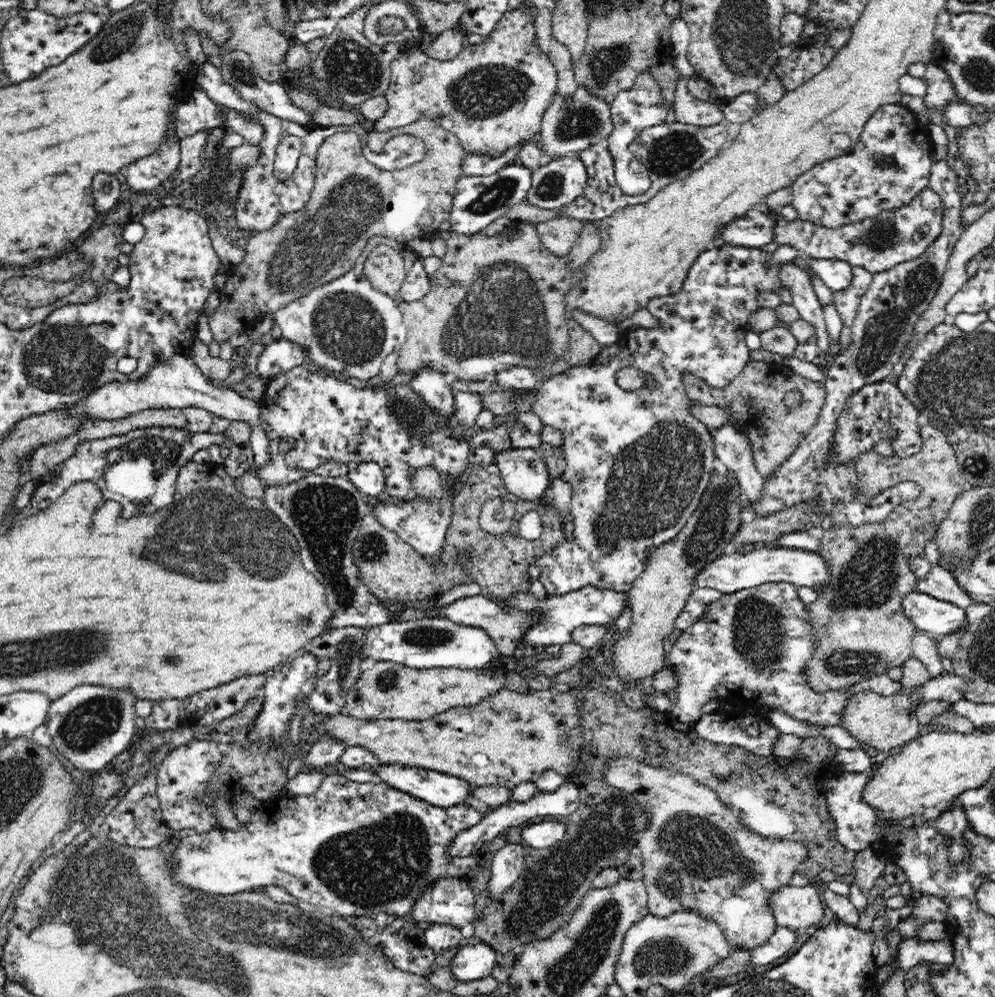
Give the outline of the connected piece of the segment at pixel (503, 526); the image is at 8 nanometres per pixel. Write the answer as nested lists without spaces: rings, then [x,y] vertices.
[[[502,497],[486,501],[479,514],[480,526],[490,534],[502,534],[511,529],[515,504]]]

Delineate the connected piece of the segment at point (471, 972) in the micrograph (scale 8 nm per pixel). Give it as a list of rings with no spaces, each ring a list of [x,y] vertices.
[[[486,943],[466,945],[451,959],[449,970],[460,981],[480,980],[490,976],[498,963],[496,951]]]

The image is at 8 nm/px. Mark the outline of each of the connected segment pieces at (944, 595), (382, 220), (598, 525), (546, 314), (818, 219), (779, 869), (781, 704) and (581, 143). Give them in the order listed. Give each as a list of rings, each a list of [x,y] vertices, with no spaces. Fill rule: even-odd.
[[[935,538],[934,542],[930,542],[930,546],[926,546],[926,558],[931,568],[924,580],[918,580],[918,593],[929,594],[963,609],[970,606],[973,600],[960,588],[952,574],[938,564],[939,550]]]
[[[422,118],[414,121],[412,125],[381,133],[370,131],[367,133],[366,144],[372,151],[378,153],[390,138],[399,134],[411,134],[422,139],[427,153],[417,163],[393,171],[381,170],[368,160],[364,160],[363,143],[356,134],[350,138],[348,131],[332,134],[320,146],[317,150],[314,188],[311,190],[307,205],[301,211],[282,217],[268,230],[248,237],[247,243],[242,247],[245,250],[243,261],[229,267],[227,281],[220,291],[220,306],[214,310],[209,320],[210,331],[216,343],[228,342],[231,337],[230,332],[236,332],[236,328],[239,328],[236,326],[238,322],[246,324],[254,316],[260,318],[274,314],[284,306],[288,306],[290,301],[297,301],[311,290],[344,275],[354,266],[368,239],[374,235],[394,239],[399,245],[406,244],[413,238],[427,238],[437,234],[440,224],[444,220],[449,220],[456,194],[456,180],[463,176],[462,160],[467,152],[462,149],[454,133],[448,133],[429,118]]]
[[[723,245],[721,247],[712,246],[708,250],[702,251],[698,255],[694,264],[689,268],[689,272],[682,284],[682,288],[678,294],[667,295],[666,297],[652,298],[647,302],[647,310],[652,317],[656,317],[660,321],[660,327],[647,330],[637,329],[632,331],[623,331],[618,342],[614,346],[603,347],[596,358],[592,359],[588,364],[582,366],[570,367],[566,372],[552,376],[546,382],[542,383],[536,389],[537,400],[533,404],[532,410],[541,418],[541,421],[548,426],[554,427],[562,435],[562,444],[560,447],[565,456],[566,467],[558,479],[564,479],[572,485],[572,498],[570,502],[571,514],[575,529],[571,539],[564,539],[562,542],[546,551],[535,562],[539,568],[539,580],[544,584],[544,588],[548,595],[562,596],[563,594],[574,592],[575,590],[586,586],[594,586],[600,589],[616,590],[626,592],[633,586],[634,582],[641,577],[642,572],[648,562],[648,554],[656,548],[661,548],[666,541],[672,541],[677,534],[684,530],[689,518],[693,516],[693,512],[700,506],[700,502],[712,480],[714,470],[714,459],[716,458],[717,442],[713,432],[703,422],[696,420],[694,415],[689,411],[692,400],[686,395],[682,382],[682,376],[690,373],[696,378],[700,378],[710,386],[724,387],[728,383],[732,383],[746,368],[750,362],[750,350],[748,350],[745,342],[745,336],[750,328],[748,327],[749,318],[752,312],[759,310],[759,297],[766,293],[778,293],[778,288],[783,288],[782,281],[778,277],[778,270],[782,267],[782,263],[770,265],[772,253],[763,251],[762,248],[738,247],[736,245]],[[634,368],[642,373],[652,376],[656,382],[656,388],[642,388],[633,391],[622,390],[618,386],[617,372],[621,369]]]
[[[586,221],[583,224],[582,230],[578,232],[578,236],[574,244],[572,244],[566,255],[558,255],[556,252],[550,250],[549,247],[544,246],[538,231],[536,231],[536,227],[534,227],[534,223],[513,222],[511,223],[511,229],[502,235],[496,236],[493,241],[489,240],[486,233],[476,233],[466,236],[465,234],[458,234],[454,231],[450,231],[446,234],[444,239],[446,241],[447,251],[441,259],[440,268],[438,268],[438,270],[431,276],[428,295],[415,301],[408,302],[401,297],[402,286],[404,279],[406,278],[407,270],[405,269],[404,257],[396,249],[396,246],[391,247],[386,244],[378,244],[378,246],[375,246],[370,251],[370,254],[367,256],[365,263],[363,264],[364,275],[366,275],[366,278],[372,283],[372,286],[376,290],[379,290],[383,294],[386,294],[395,300],[398,311],[400,311],[403,316],[403,323],[409,332],[406,343],[401,346],[400,350],[398,350],[398,374],[404,372],[404,374],[408,374],[408,376],[412,375],[414,378],[421,372],[421,370],[429,368],[432,371],[436,370],[444,376],[446,373],[451,372],[452,374],[455,374],[457,376],[457,380],[460,381],[484,381],[488,375],[495,376],[502,370],[507,370],[513,367],[534,368],[542,366],[542,369],[544,369],[554,363],[555,360],[559,358],[560,354],[562,354],[563,350],[568,348],[568,329],[564,303],[567,288],[578,279],[581,279],[581,276],[583,275],[583,264],[587,262],[587,259],[590,258],[591,255],[596,255],[599,247],[601,246],[601,238],[596,222]]]
[[[900,104],[880,106],[878,110],[875,110],[874,114],[872,114],[872,116],[865,122],[863,132],[859,136],[858,142],[855,143],[855,146],[848,154],[838,155],[830,160],[819,161],[812,166],[810,170],[804,171],[802,174],[797,176],[794,180],[794,184],[791,186],[793,190],[793,199],[791,204],[796,209],[797,216],[800,219],[817,223],[818,226],[840,227],[843,223],[862,222],[862,219],[874,218],[874,216],[880,214],[882,210],[894,210],[895,207],[903,206],[904,203],[910,202],[915,195],[918,195],[920,191],[926,190],[929,186],[930,166],[932,166],[933,161],[932,154],[932,141],[928,124],[925,125],[922,123],[922,121],[916,117],[916,113],[913,113],[910,109],[908,109],[908,107],[904,107]]]
[[[622,757],[609,762],[605,779],[610,786],[634,794],[638,804],[651,816],[648,828],[640,834],[637,847],[642,851],[642,884],[647,888],[652,917],[668,918],[685,911],[698,914],[703,920],[715,922],[734,950],[756,948],[772,936],[778,924],[770,896],[790,885],[798,864],[810,856],[801,839],[759,838],[742,825],[734,810],[727,810],[718,801],[714,790],[671,768],[646,766],[637,759]]]
[[[768,582],[733,593],[723,593],[706,607],[698,621],[683,631],[667,658],[679,680],[677,701],[668,713],[678,725],[694,724],[704,714],[702,706],[710,699],[725,702],[730,697],[746,696],[751,697],[757,705],[786,712],[796,720],[806,720],[820,728],[842,726],[846,704],[853,694],[870,691],[880,696],[890,696],[901,691],[899,681],[893,681],[886,674],[873,676],[841,691],[818,693],[810,689],[803,676],[803,667],[811,658],[815,646],[814,640],[811,640],[811,624],[807,622],[806,605],[798,597],[796,589],[788,582]]]
[[[586,85],[584,88],[578,88],[572,100],[568,100],[566,104],[564,98],[560,98],[560,94],[554,94],[552,102],[543,111],[542,130],[538,133],[539,140],[542,141],[541,164],[554,158],[580,153],[581,150],[590,149],[612,136],[612,113],[606,101],[591,94]]]

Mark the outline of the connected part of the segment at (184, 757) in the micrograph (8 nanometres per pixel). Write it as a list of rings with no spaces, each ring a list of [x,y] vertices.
[[[204,739],[179,746],[166,755],[160,768],[156,770],[156,778],[157,796],[167,826],[177,831],[191,828],[198,835],[219,828],[215,814],[210,814],[210,811],[204,809],[204,805],[200,805],[200,796],[206,792],[212,771],[222,756],[217,743]]]

